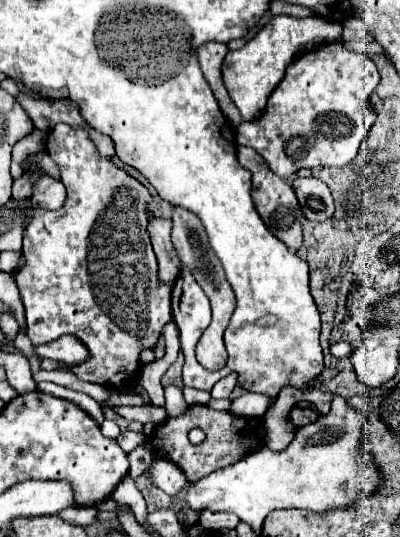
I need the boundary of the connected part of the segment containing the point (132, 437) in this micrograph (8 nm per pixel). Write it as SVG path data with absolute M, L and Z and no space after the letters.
M126 430L124 434L120 434L116 440L118 440L118 444L120 444L120 448L122 450L126 450L126 452L130 452L130 450L134 450L140 442L144 442L144 432L132 432L132 430Z

